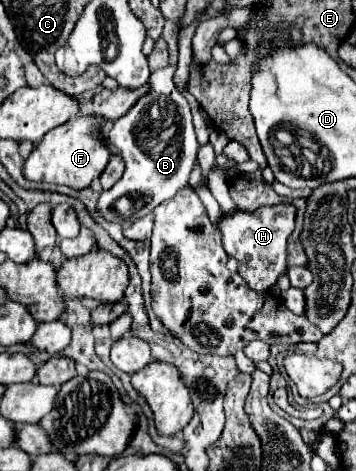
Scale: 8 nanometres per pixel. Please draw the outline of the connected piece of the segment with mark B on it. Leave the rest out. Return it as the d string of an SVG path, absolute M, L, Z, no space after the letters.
M172 62L164 70L152 72L148 80L148 92L110 126L108 136L122 152L126 170L124 176L98 198L96 210L108 222L128 226L152 212L164 200L172 198L176 190L180 190L180 186L188 186L188 176L192 172L200 146L196 142L190 106L172 80L174 72L176 62Z

